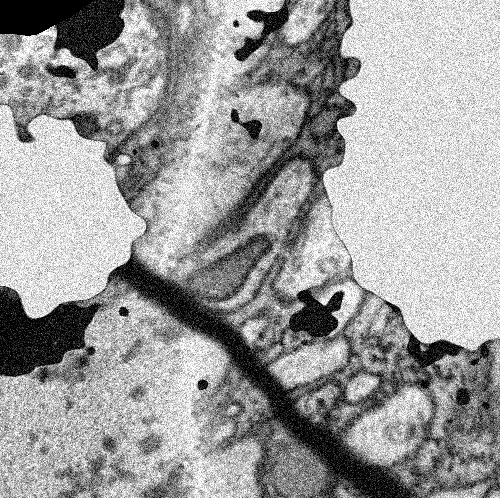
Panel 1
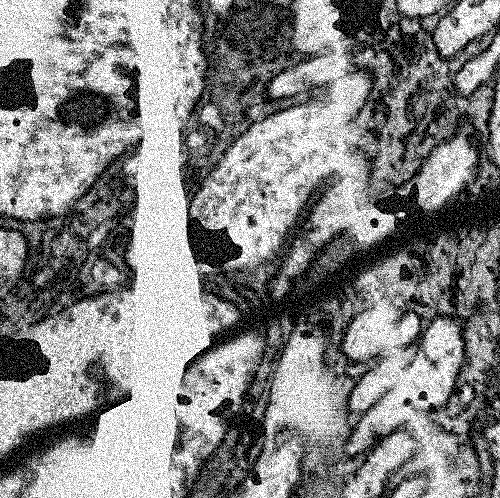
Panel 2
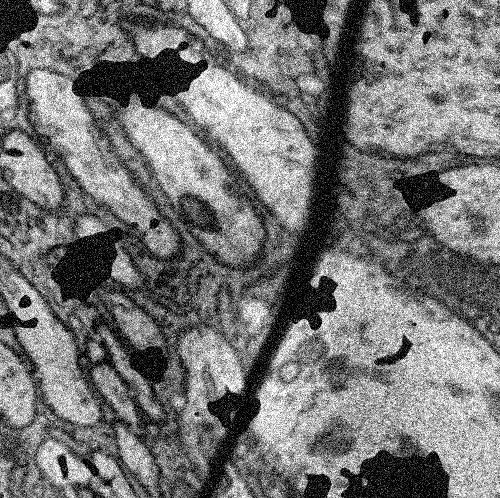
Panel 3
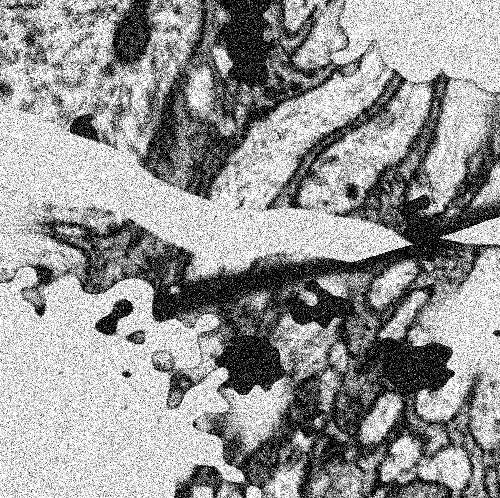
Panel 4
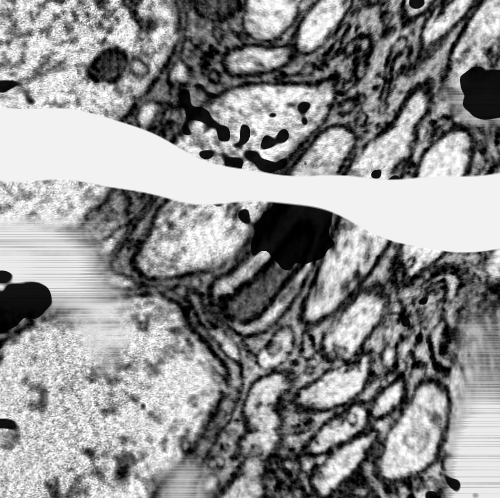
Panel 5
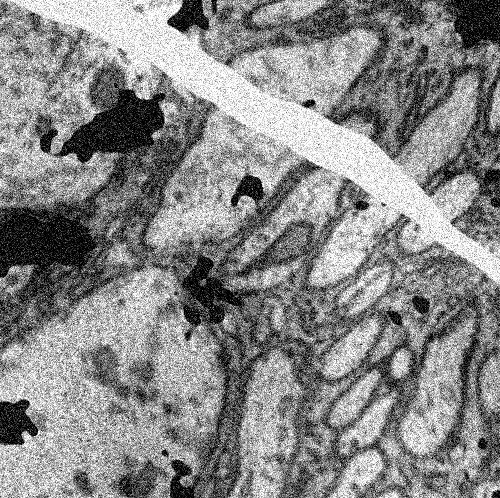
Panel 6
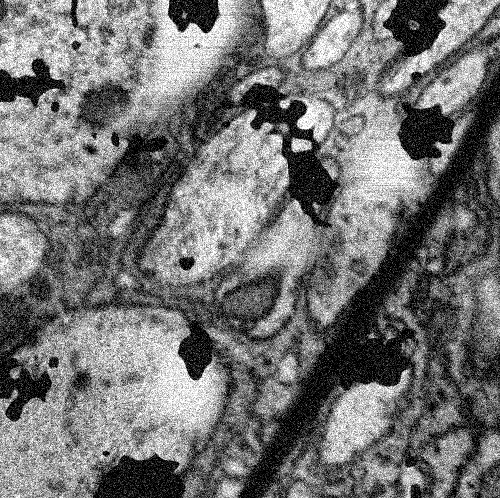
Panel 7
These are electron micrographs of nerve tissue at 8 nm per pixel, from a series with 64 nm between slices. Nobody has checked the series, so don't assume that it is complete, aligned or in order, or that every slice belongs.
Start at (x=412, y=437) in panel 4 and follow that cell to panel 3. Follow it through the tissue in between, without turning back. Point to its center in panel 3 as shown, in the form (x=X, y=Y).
(x=107, y=467)

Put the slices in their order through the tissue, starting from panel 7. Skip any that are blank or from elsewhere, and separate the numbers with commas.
7, 1, 5, 2, 6, 3, 4

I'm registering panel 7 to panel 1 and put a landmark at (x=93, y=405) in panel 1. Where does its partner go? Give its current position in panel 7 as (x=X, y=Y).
(x=88, y=429)

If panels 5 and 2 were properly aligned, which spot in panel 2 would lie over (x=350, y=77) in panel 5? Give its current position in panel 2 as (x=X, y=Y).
(x=374, y=92)

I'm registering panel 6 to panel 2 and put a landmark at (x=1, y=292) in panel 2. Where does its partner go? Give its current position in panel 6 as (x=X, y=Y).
(x=10, y=293)

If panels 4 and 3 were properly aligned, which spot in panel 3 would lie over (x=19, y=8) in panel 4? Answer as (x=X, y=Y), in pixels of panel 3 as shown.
(x=465, y=16)

